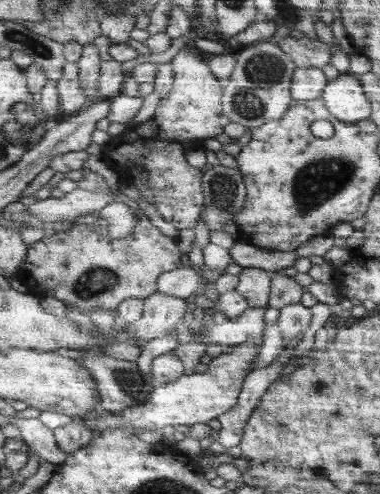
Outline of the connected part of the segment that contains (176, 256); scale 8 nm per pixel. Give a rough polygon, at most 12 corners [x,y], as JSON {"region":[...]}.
{"region":[[141,209],[125,239],[78,225],[32,243],[29,292],[118,310],[183,268]]}

